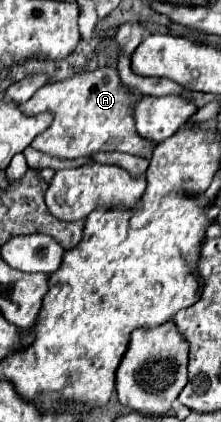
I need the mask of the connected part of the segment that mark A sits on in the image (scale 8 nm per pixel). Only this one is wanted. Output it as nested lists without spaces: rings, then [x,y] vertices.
[[[99,67],[95,71],[77,73],[63,81],[47,83],[31,97],[29,103],[21,105],[29,115],[43,111],[55,113],[53,123],[33,139],[31,147],[63,159],[89,157],[99,151],[123,151],[149,159],[155,145],[137,137],[133,121],[133,105],[137,103],[137,97],[141,97],[141,93],[135,93],[123,85],[113,67]]]

